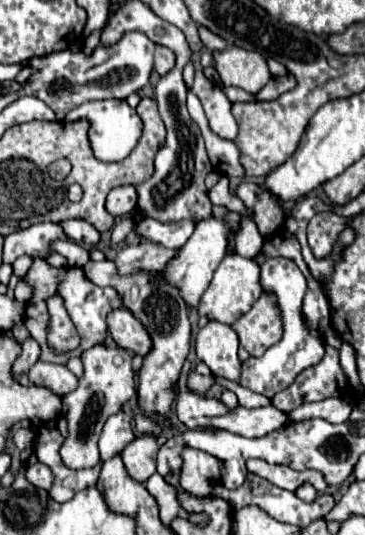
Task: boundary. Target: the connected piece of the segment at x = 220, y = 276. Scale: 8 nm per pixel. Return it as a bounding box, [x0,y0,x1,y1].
[198,253,262,325]

